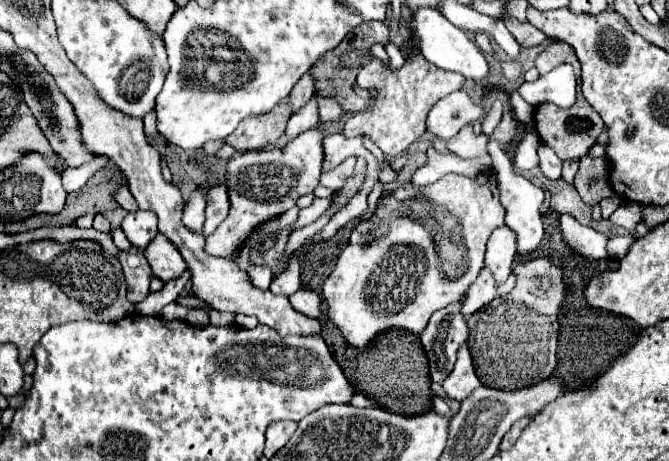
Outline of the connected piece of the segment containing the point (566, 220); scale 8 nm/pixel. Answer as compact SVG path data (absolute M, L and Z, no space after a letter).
M560 216L560 228L562 228L562 238L564 242L578 254L600 260L606 258L606 244L608 244L608 236L580 224L574 216Z

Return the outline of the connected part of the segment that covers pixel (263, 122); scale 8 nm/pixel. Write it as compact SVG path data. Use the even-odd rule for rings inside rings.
M280 104L268 114L248 118L226 138L226 144L230 144L236 150L258 150L262 146L268 146L280 136L284 136L288 116L290 106Z

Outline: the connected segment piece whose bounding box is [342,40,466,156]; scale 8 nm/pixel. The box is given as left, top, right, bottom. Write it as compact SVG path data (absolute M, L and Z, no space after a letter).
M416 40L406 54L406 62L402 68L392 70L390 64L384 64L378 58L372 58L358 74L360 88L374 88L372 104L358 114L352 114L342 134L344 136L368 136L384 154L398 156L404 152L412 142L416 142L426 132L426 116L430 108L444 98L446 94L460 90L464 86L464 76L448 70L438 70L434 64L424 60L420 48L416 48Z

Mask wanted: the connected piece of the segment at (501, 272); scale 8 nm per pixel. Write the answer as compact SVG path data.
M508 226L496 228L486 244L484 266L492 272L498 284L504 284L516 256L516 236Z

